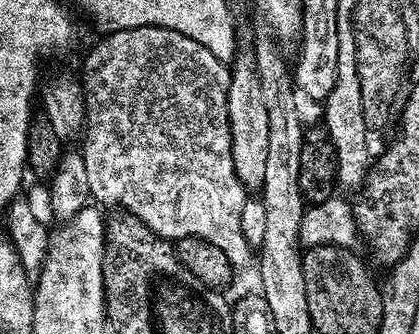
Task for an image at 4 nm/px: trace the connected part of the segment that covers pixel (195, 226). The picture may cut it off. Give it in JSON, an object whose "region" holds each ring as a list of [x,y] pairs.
{"region":[[[142,26],[140,29],[111,32],[103,36],[102,39],[88,57],[86,79],[83,78],[82,81],[86,100],[86,128],[84,132],[86,151],[84,150],[84,158],[93,202],[100,203],[98,205],[103,208],[118,207],[114,209],[121,209],[129,215],[136,216],[160,239],[167,241],[203,239],[206,243],[216,245],[216,249],[220,249],[220,253],[224,253],[224,257],[228,257],[228,261],[235,269],[242,269],[252,261],[254,263],[255,252],[248,245],[242,232],[242,218],[244,217],[244,205],[248,198],[248,190],[241,183],[240,177],[237,176],[236,169],[233,167],[232,137],[229,129],[231,68],[222,63],[218,57],[213,56],[212,51],[205,48],[200,42],[192,41],[190,37],[184,37],[182,33],[177,33],[172,29]]]}

